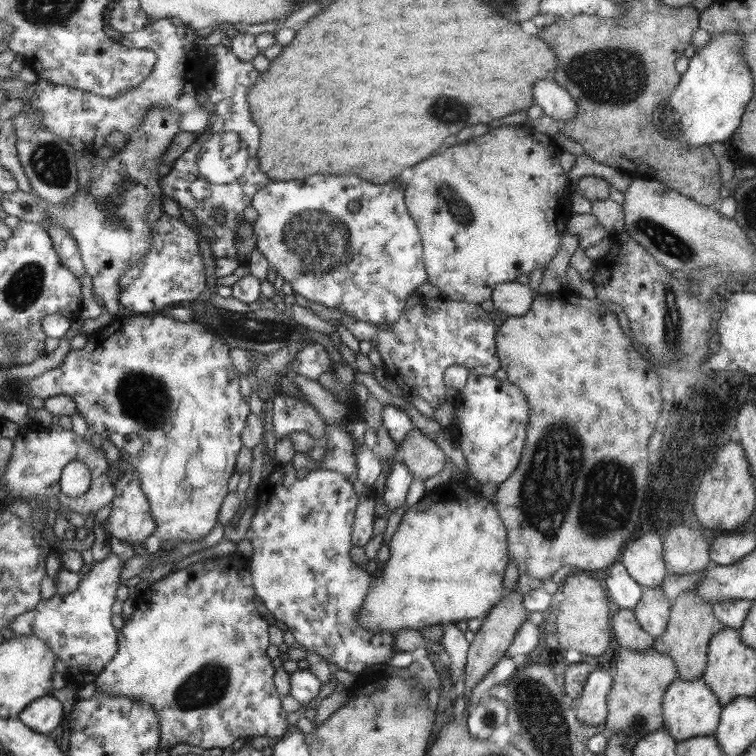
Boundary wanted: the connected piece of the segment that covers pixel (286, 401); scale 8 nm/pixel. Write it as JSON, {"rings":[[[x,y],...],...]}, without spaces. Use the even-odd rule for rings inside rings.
{"rings":[[[276,392],[271,400],[271,424],[275,439],[291,432],[306,432],[313,438],[325,435],[325,423],[318,412],[305,400]]]}

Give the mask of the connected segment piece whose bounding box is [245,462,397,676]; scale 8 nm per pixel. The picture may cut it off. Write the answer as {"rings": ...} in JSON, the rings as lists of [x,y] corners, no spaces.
{"rings":[[[291,462],[275,464],[274,474],[261,480],[262,501],[256,504],[245,538],[252,546],[248,571],[253,576],[253,588],[274,620],[287,626],[294,636],[295,645],[322,656],[327,663],[358,676],[372,664],[390,663],[395,655],[394,634],[369,632],[359,626],[361,603],[365,602],[373,576],[359,570],[349,560],[349,536],[352,536],[353,510],[357,495],[353,483],[345,476],[309,476],[309,480],[297,478]]]}

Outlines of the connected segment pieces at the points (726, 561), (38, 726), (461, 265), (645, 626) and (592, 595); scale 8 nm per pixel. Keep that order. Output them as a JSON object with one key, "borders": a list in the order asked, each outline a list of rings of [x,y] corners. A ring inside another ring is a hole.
{"borders":[[[[719,532],[713,538],[713,544],[709,546],[714,565],[729,566],[742,560],[755,548],[755,538],[751,538],[751,532],[733,534]]],[[[53,695],[33,701],[20,715],[20,720],[35,732],[54,735],[60,728],[61,703]]],[[[529,124],[502,125],[489,130],[477,138],[467,139],[463,144],[457,143],[457,146],[451,146],[443,150],[437,156],[431,156],[429,160],[423,160],[421,164],[413,166],[413,177],[404,187],[404,207],[409,216],[416,221],[416,227],[420,234],[420,241],[423,245],[424,268],[427,274],[426,282],[432,284],[439,292],[449,297],[453,301],[462,301],[467,304],[480,304],[492,299],[492,292],[497,283],[514,282],[516,276],[520,274],[529,274],[536,269],[545,269],[547,264],[553,258],[559,240],[565,234],[567,219],[573,214],[569,204],[569,180],[559,168],[559,150],[551,142],[551,135],[541,134],[533,131]]],[[[645,586],[632,610],[640,627],[655,639],[663,634],[670,609],[671,606],[663,596],[661,586],[653,586],[653,588]]],[[[584,572],[573,574],[571,576],[561,578],[561,594],[563,600],[557,603],[559,606],[559,614],[557,614],[556,625],[553,633],[557,630],[557,638],[559,638],[559,646],[562,649],[575,649],[582,656],[599,656],[603,654],[605,648],[608,647],[611,640],[611,632],[609,632],[609,598],[597,580],[589,577]]]]}

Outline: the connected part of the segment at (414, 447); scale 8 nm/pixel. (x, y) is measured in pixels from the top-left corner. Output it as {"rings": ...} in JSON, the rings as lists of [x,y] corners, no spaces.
{"rings":[[[412,428],[398,448],[399,459],[409,469],[412,476],[421,476],[423,482],[435,474],[439,474],[445,466],[446,457],[433,440]]]}

